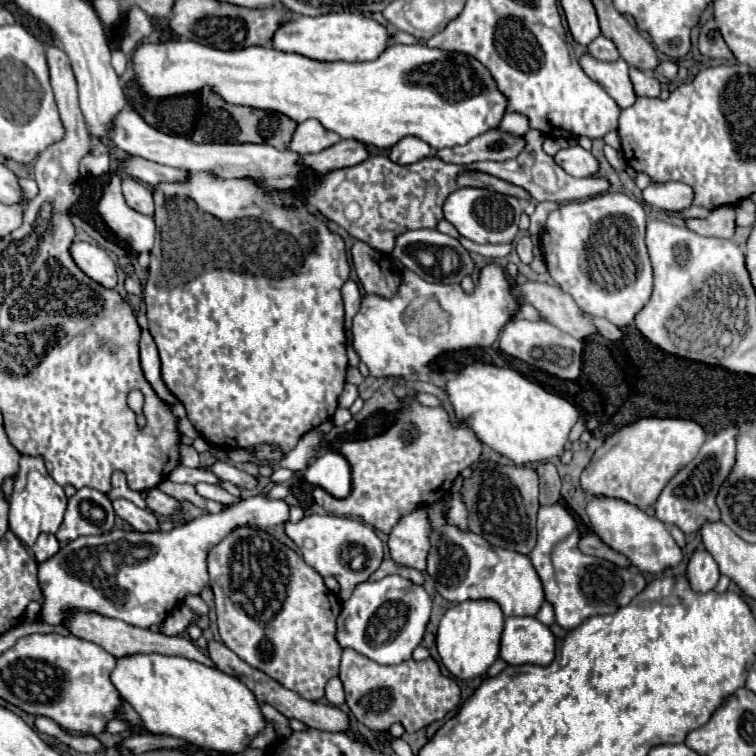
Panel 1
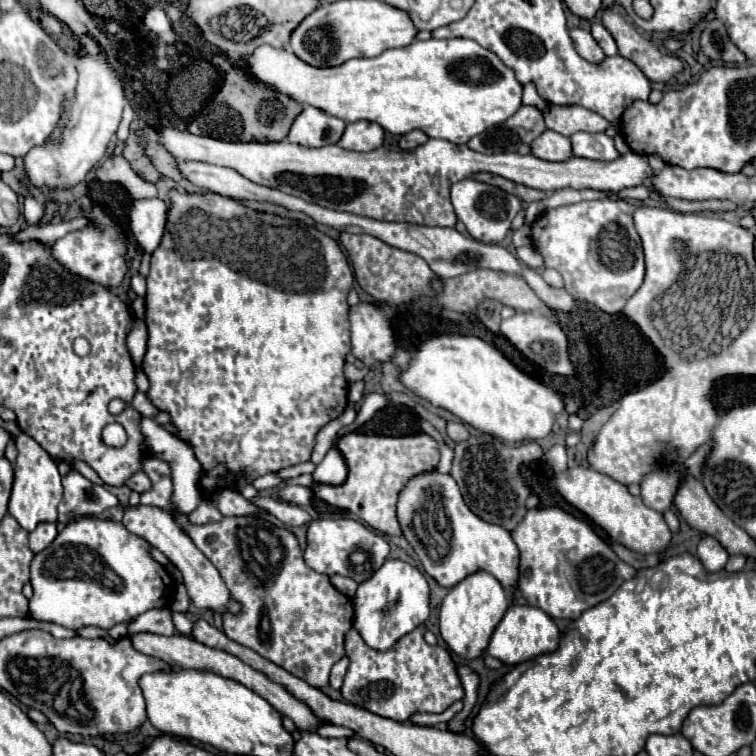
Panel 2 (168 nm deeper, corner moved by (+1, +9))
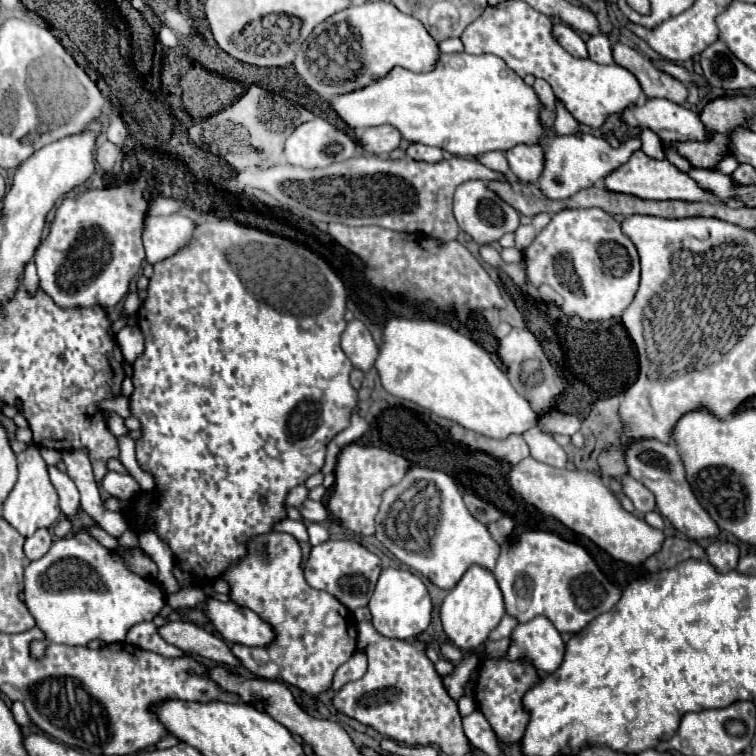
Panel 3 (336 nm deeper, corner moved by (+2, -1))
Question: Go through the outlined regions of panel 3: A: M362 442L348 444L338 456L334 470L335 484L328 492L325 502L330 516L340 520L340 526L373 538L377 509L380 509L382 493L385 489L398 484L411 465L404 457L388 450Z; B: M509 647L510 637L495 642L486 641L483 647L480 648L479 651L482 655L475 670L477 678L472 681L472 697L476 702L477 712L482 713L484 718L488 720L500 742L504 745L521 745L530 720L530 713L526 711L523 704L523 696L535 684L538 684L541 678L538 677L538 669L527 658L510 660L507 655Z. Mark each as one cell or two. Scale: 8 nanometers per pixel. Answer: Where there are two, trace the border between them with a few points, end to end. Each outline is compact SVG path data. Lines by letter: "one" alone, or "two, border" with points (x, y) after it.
A: one
B: one

